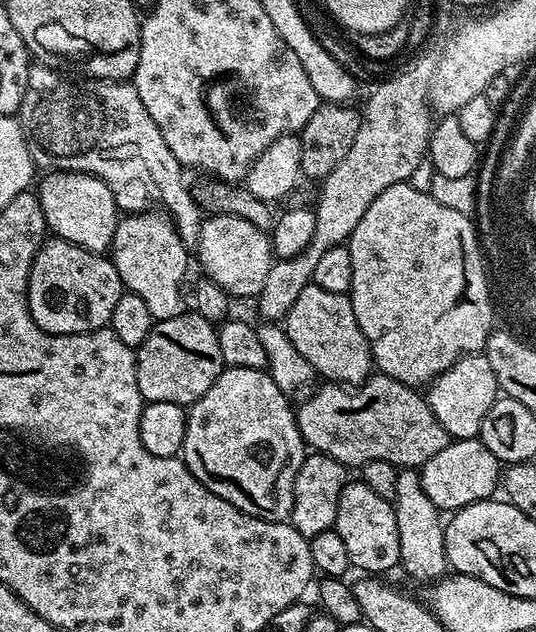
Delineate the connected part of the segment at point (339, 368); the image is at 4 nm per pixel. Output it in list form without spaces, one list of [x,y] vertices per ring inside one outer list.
[[[310,283],[302,294],[298,294],[294,306],[285,314],[282,327],[285,334],[294,342],[294,350],[310,362],[313,373],[317,377],[333,384],[355,386],[364,383],[374,372],[372,351],[366,342],[366,334],[362,334],[362,326],[358,326],[358,318],[354,318],[354,306],[351,299],[345,294],[330,294],[330,290],[322,290],[317,284]]]

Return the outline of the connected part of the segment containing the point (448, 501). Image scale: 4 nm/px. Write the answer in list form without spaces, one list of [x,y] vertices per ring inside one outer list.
[[[478,438],[452,440],[446,450],[434,454],[434,458],[430,458],[430,462],[426,462],[424,467],[419,469],[419,474],[422,490],[426,490],[430,502],[434,502],[434,506],[439,508],[441,513],[451,514],[479,500],[495,497],[502,480],[502,465]]]

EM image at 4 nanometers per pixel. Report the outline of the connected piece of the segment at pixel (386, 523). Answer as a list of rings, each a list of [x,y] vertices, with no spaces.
[[[349,482],[344,485],[342,498],[338,498],[338,514],[336,515],[336,527],[334,531],[336,531],[338,538],[342,538],[342,542],[346,545],[346,554],[350,554],[350,562],[353,569],[358,570],[358,568],[361,568],[361,573],[364,574],[384,574],[380,572],[388,572],[392,567],[395,569],[399,565],[400,547],[398,546],[398,518],[396,517],[396,509],[393,501],[386,498],[378,498],[378,494],[374,494],[374,490],[370,490],[370,486],[366,486],[362,482],[356,482],[356,484],[355,482]]]

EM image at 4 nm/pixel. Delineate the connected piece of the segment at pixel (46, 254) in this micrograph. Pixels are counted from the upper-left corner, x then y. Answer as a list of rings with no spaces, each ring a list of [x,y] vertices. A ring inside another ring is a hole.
[[[59,238],[45,239],[28,271],[28,309],[36,325],[52,336],[73,336],[109,327],[114,306],[125,291],[107,255]]]

